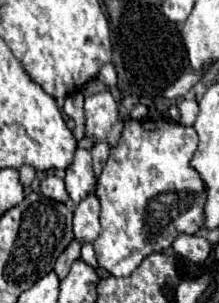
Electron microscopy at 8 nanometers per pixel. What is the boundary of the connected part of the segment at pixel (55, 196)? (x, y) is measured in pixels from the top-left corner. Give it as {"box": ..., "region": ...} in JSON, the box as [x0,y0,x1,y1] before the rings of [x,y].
{"box":[40,174,68,202],"region":[[[48,174],[42,178],[40,182],[40,192],[52,200],[58,200],[58,202],[68,202],[68,192],[64,188],[64,180],[54,176],[54,174]]]}

